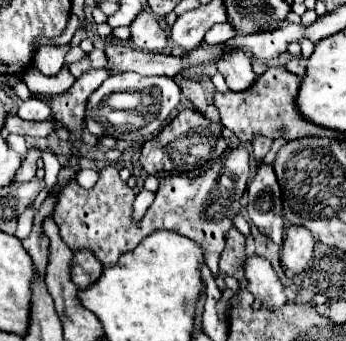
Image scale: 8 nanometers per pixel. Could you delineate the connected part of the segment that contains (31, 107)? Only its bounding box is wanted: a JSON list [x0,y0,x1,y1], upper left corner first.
[17,99,51,121]

